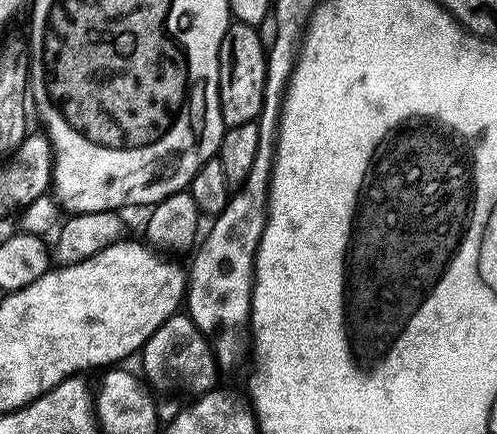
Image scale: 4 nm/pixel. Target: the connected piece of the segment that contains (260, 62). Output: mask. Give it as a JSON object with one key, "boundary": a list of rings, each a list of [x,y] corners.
{"boundary":[[[236,20],[230,21],[227,32],[219,44],[219,56],[217,57],[217,91],[219,92],[219,104],[221,105],[221,119],[226,127],[256,122],[263,108],[263,92],[267,80],[268,60],[266,58],[267,42],[261,39],[262,31],[255,26],[248,26]]]}

